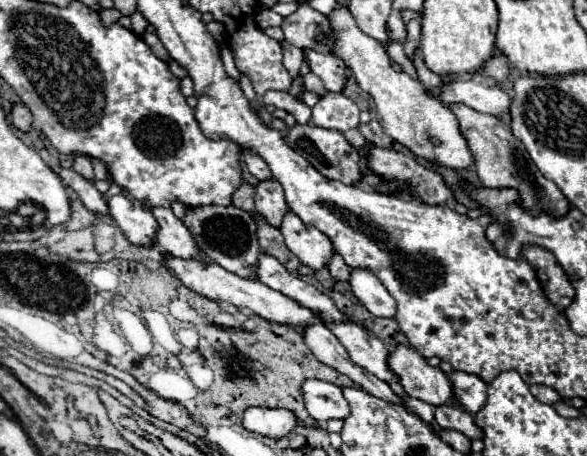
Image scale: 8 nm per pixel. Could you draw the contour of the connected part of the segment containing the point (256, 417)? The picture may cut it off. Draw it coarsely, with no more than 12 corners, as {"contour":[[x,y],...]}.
{"contour":[[252,406],[244,428],[270,438],[286,436],[298,418],[290,410]]}

